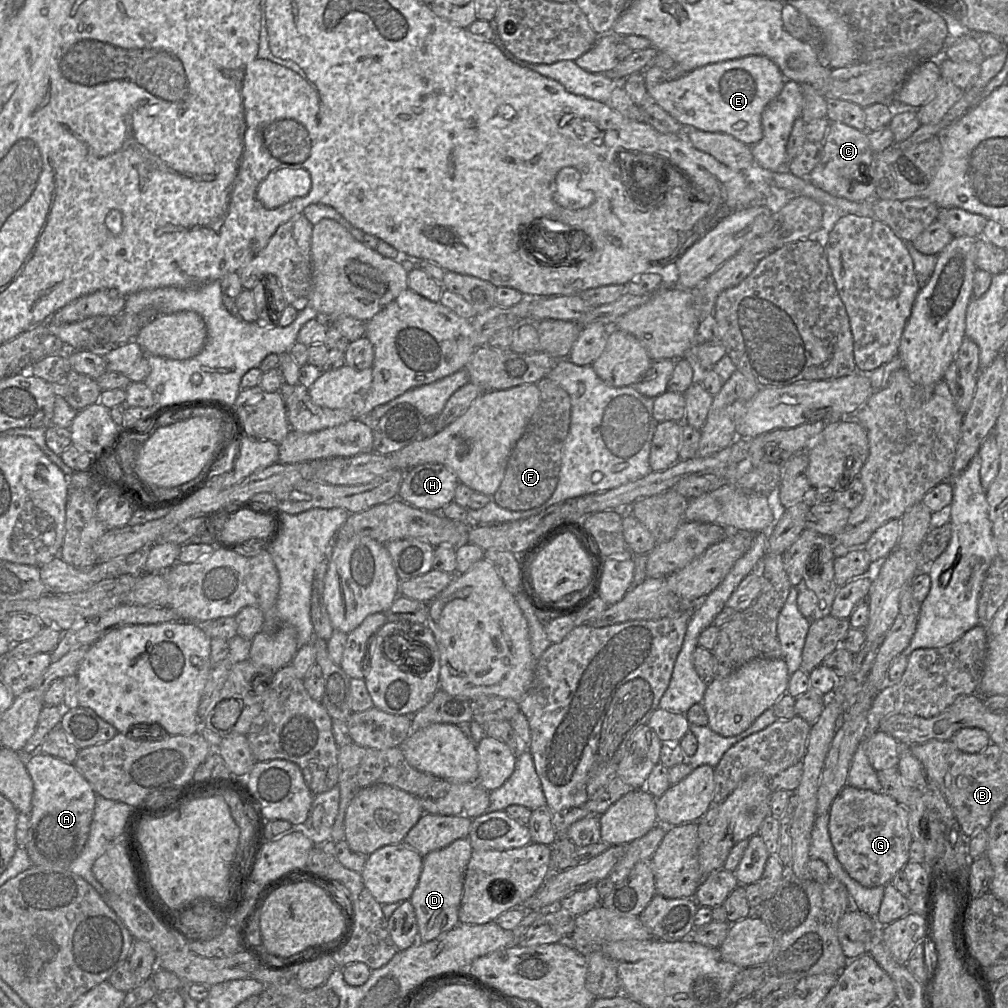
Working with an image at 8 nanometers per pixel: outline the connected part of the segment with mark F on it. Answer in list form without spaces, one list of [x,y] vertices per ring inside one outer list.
[[[545,377],[537,386],[540,390],[540,404],[532,415],[524,434],[516,442],[510,454],[505,476],[497,492],[492,496],[495,503],[510,511],[525,511],[541,506],[554,492],[560,474],[562,449],[568,435],[571,419],[571,398],[556,382]]]

